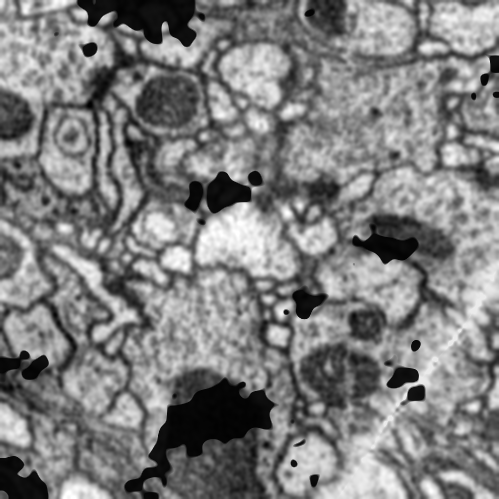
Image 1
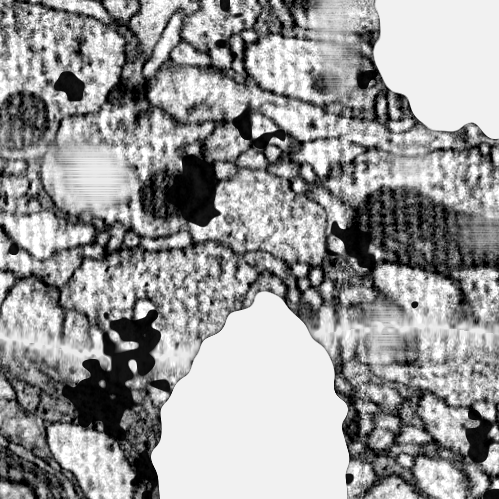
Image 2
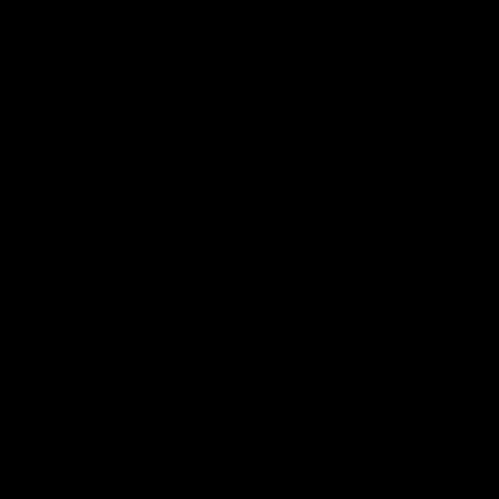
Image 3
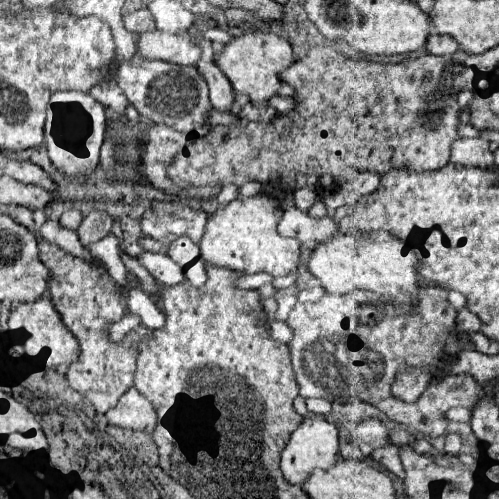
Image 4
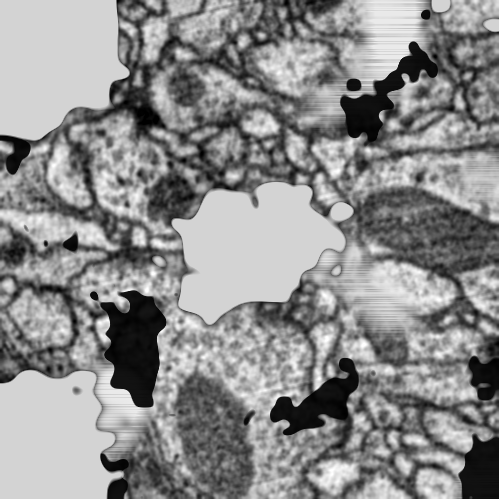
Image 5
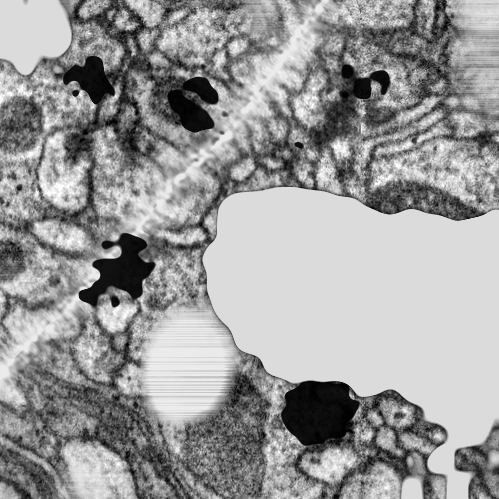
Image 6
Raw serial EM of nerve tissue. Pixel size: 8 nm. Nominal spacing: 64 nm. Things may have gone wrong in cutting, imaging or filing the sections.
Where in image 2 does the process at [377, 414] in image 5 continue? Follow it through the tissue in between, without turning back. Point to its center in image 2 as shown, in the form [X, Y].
[390, 402]

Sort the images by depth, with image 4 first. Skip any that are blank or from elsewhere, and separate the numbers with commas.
4, 1, 6, 5, 2

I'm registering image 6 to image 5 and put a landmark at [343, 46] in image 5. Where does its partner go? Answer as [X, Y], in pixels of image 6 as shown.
[349, 37]

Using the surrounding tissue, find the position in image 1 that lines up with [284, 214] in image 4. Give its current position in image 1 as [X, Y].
[277, 221]

